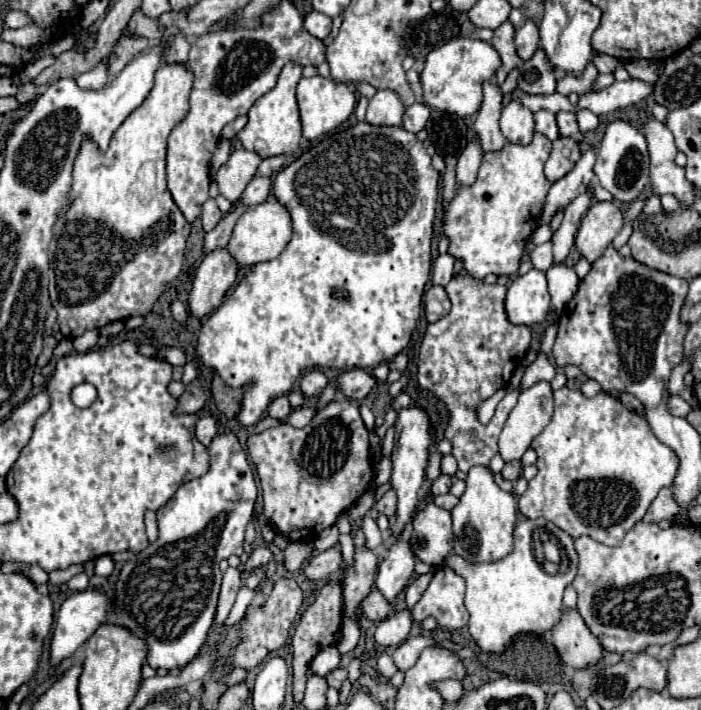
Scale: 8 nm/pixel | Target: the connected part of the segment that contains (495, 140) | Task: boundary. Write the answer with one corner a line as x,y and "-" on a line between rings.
494,79
484,81
482,87
484,87
484,101
476,113
474,129
480,135
480,143
484,151
498,151
506,145
506,137
498,127
500,109
502,109
502,91

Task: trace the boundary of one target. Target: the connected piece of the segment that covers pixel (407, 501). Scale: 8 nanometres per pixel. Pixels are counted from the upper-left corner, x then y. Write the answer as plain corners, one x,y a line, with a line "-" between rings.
418,407
400,409
394,429
396,429
396,445
394,445
394,451
392,451
392,475
390,475
388,483
392,485
392,489
398,495
398,507
396,507
394,523
390,525
390,533
398,537
404,531
406,523
410,521
412,511
416,509
418,489
424,481
424,471
426,471
426,465
428,465
428,447
432,445
432,437
430,437
428,413
424,409
418,409

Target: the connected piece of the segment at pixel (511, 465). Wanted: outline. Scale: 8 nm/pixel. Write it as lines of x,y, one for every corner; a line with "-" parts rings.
508,461
508,463
504,465
504,469
500,471
500,475
502,475
504,479
512,481
512,483
520,477
520,473
522,473
522,463
520,463
520,461

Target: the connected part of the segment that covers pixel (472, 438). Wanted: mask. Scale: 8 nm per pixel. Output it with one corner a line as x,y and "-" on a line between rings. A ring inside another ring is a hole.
460,275
454,277
444,289
450,297
452,309
446,317
426,327
420,343
418,371
414,375
414,383
420,391
430,391
438,401
444,403
446,409
444,437
452,443
452,455
458,461
458,469
462,473
468,473
472,465
488,465
490,459
498,453
498,439
502,425
506,423
506,417
516,405
520,393
518,389
508,393
498,403
498,409
487,425
478,423
472,409
476,409
478,403
492,397
498,389
508,385
514,369
518,367
518,361
524,359
530,347
530,327
512,325
506,317
504,305
474,305
474,327
464,327
464,307
470,305
470,301
494,301
494,303
504,301
506,287
500,283
484,285
480,279
-
476,373
478,373
478,397
470,401
470,375

